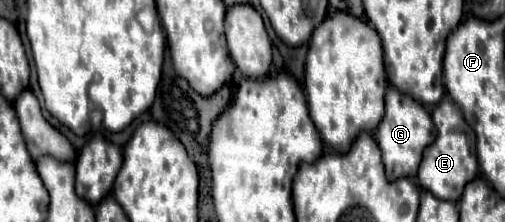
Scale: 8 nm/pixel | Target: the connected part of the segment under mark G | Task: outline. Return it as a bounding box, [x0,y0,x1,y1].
[374,85,436,179]

